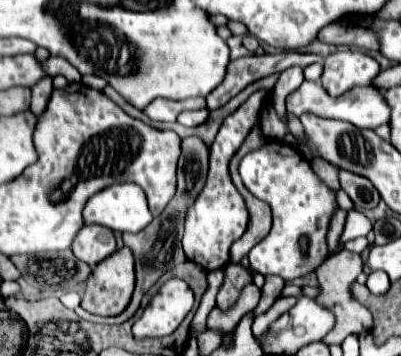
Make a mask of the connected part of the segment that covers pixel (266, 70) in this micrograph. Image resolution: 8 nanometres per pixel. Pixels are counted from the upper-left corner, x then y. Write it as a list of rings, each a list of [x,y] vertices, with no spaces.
[[[277,52],[277,54],[251,54],[239,60],[231,60],[225,80],[217,86],[217,90],[213,90],[207,96],[207,108],[215,110],[225,106],[235,94],[239,94],[247,84],[271,76],[275,72],[283,72],[291,66],[309,66],[313,62],[317,62],[319,56],[315,54],[301,54],[301,52]]]

